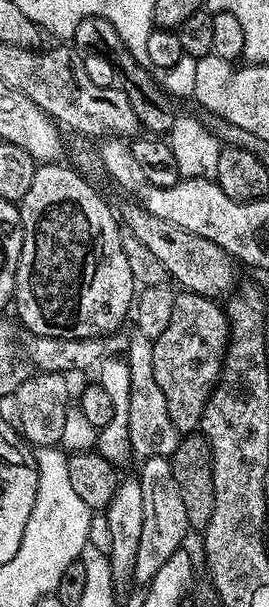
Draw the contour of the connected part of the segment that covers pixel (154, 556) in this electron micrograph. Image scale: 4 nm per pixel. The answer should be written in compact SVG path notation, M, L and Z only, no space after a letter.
M159 454L155 458L141 460L139 479L143 490L143 534L139 541L139 550L135 557L133 579L141 586L159 574L163 562L171 558L171 554L182 551L185 535L191 532L187 518L187 506L183 506L183 494L179 494L179 482L175 482L173 461L168 455Z

